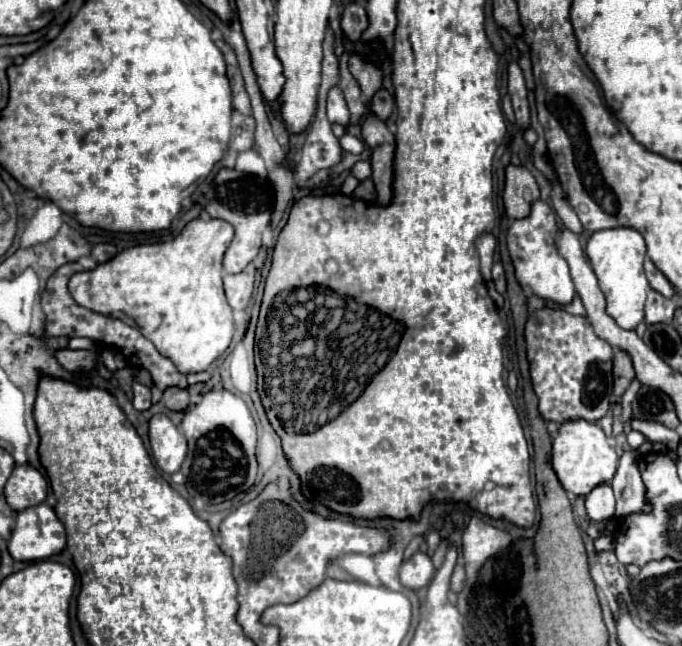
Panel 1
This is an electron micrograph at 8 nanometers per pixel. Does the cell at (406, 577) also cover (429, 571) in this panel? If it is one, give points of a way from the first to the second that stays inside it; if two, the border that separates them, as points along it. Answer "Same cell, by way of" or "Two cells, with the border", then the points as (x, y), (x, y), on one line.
Same cell, by way of (422, 578)

